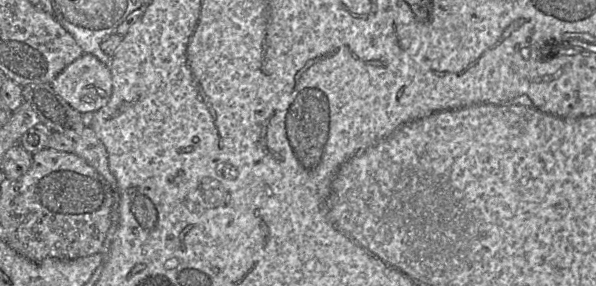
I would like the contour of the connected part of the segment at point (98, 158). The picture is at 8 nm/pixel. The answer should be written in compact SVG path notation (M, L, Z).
M93 112L81 113L85 128L74 143L73 153L83 158L109 184L116 188L116 180L109 169L108 155L103 143L92 130Z

